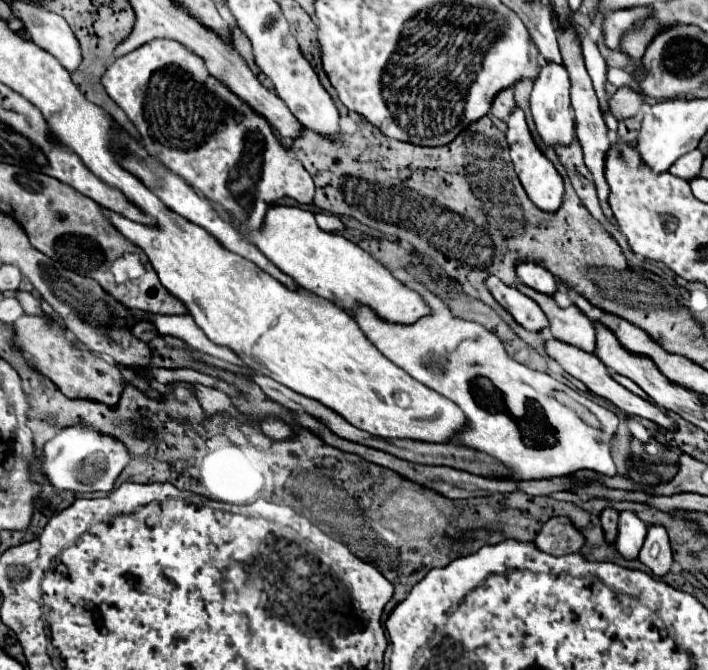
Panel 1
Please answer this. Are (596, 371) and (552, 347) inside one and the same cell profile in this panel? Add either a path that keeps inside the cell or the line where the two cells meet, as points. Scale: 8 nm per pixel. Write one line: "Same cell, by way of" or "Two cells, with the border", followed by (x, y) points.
Same cell, by way of (577, 358)

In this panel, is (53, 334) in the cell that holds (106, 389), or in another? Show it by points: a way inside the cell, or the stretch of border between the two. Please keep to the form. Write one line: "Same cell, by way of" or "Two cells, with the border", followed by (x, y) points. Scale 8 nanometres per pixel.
Same cell, by way of (101, 382)

